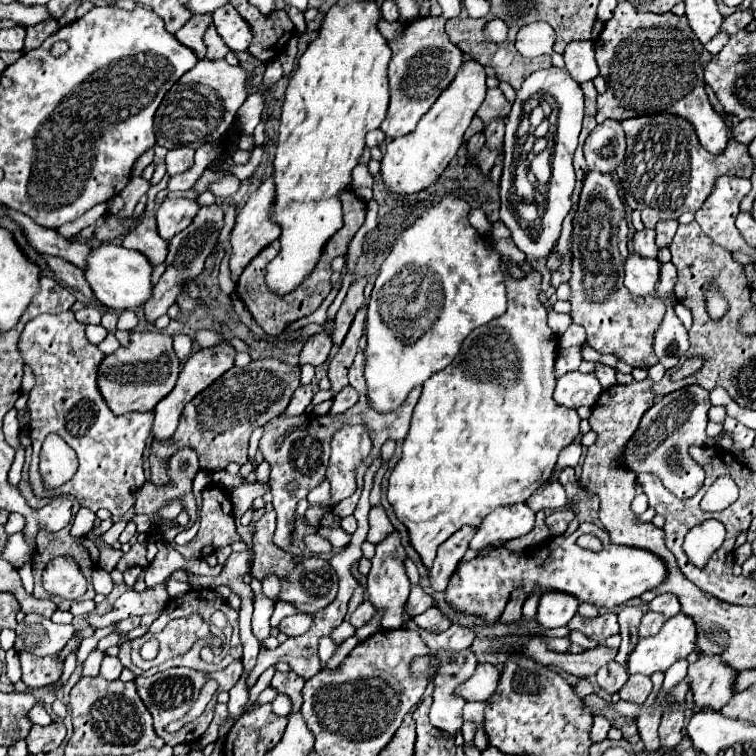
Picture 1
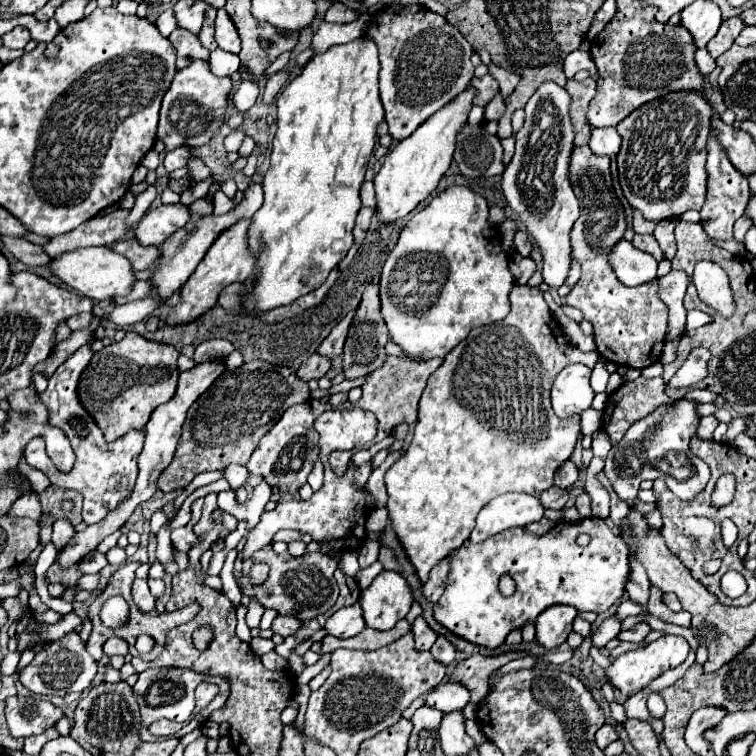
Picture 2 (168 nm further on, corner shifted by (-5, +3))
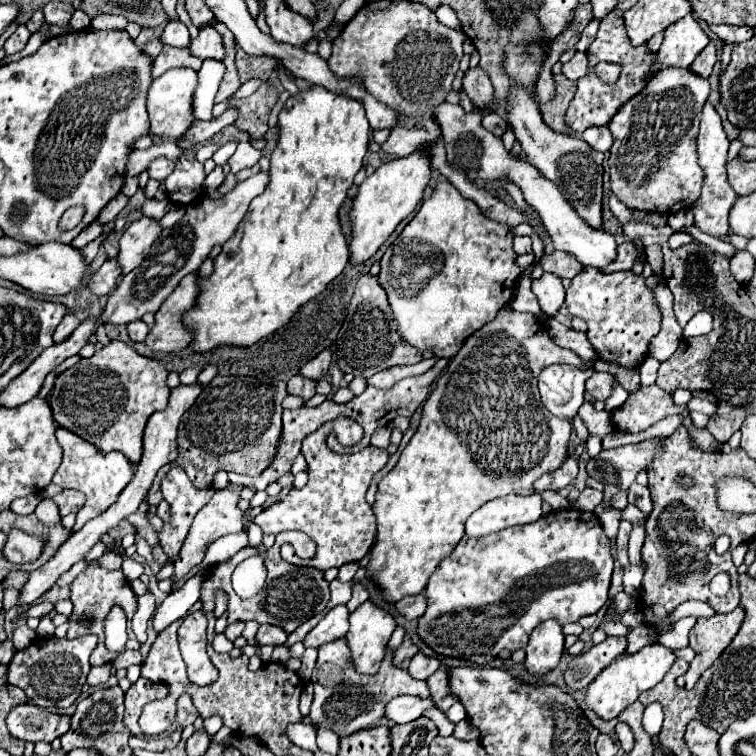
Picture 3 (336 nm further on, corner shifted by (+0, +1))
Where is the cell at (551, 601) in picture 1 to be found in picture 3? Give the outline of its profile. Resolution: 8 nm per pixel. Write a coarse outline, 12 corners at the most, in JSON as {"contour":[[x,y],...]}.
{"contour":[[539,624],[525,646],[527,670],[545,674],[563,654],[563,626]]}

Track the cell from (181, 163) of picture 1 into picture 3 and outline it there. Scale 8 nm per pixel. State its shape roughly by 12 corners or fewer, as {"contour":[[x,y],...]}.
{"contour":[[157,158],[147,168],[155,180],[165,180],[175,164],[167,158]]}

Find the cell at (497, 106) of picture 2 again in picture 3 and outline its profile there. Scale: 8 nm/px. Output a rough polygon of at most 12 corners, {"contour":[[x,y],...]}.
{"contour":[[469,68],[463,88],[475,108],[489,112],[493,86],[483,68]]}

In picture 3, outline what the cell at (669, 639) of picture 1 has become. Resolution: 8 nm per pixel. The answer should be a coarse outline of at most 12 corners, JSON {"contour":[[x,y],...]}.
{"contour":[[659,642],[619,656],[585,700],[603,720],[661,682],[677,656]]}

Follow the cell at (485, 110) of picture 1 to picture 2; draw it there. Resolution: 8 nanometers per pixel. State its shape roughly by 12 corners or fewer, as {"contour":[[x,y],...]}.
{"contour":[[490,74],[472,78],[468,86],[476,90],[472,100],[486,106],[500,94],[498,82]]}

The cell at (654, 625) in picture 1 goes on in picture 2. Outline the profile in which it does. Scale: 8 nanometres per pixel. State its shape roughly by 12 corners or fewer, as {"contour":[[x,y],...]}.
{"contour":[[636,624],[622,630],[616,638],[620,642],[640,642],[650,632],[648,624]]}

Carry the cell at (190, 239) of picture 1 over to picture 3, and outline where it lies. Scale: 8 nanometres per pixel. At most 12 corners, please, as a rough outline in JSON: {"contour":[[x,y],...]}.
{"contour":[[143,320],[127,326],[133,342],[145,342],[149,328]]}

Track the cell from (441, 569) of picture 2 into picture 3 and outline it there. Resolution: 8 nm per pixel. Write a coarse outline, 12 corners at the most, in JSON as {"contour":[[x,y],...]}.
{"contour":[[405,596],[397,610],[407,620],[417,620],[427,608],[427,596]]}

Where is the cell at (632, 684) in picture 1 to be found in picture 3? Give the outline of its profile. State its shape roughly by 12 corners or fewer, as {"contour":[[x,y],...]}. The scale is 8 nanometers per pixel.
{"contour":[[651,702],[643,712],[647,734],[659,734],[663,724],[663,706]]}

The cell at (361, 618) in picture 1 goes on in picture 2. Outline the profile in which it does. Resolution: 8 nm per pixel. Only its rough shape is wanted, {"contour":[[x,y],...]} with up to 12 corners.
{"contour":[[358,602],[336,610],[324,632],[352,638],[366,628]]}

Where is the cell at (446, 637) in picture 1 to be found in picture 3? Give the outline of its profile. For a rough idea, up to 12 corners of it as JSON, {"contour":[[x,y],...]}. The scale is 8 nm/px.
{"contour":[[417,652],[409,672],[417,680],[427,680],[441,662]]}

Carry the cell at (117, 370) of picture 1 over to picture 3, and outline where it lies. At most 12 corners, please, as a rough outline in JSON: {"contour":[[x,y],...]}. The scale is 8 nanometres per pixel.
{"contour":[[113,340],[57,376],[59,426],[137,464],[163,362]]}

